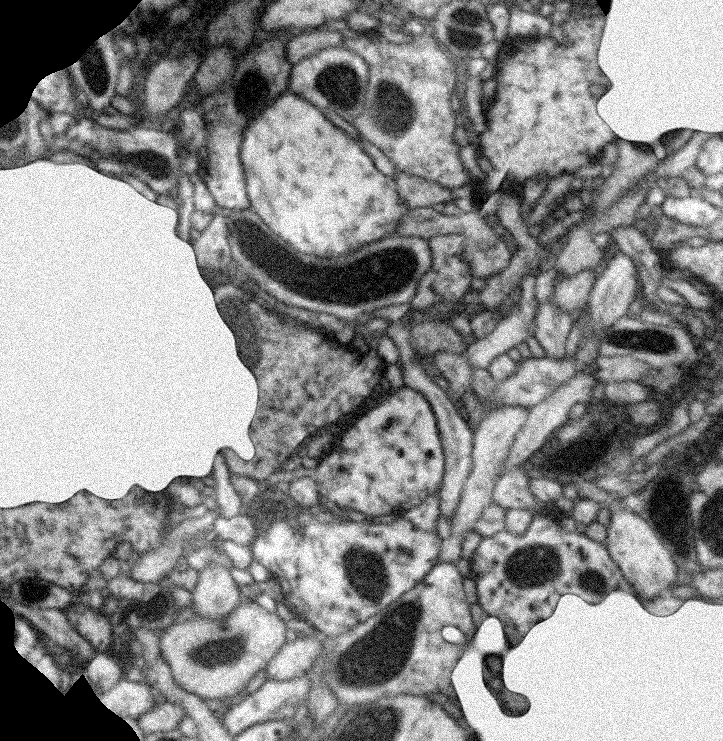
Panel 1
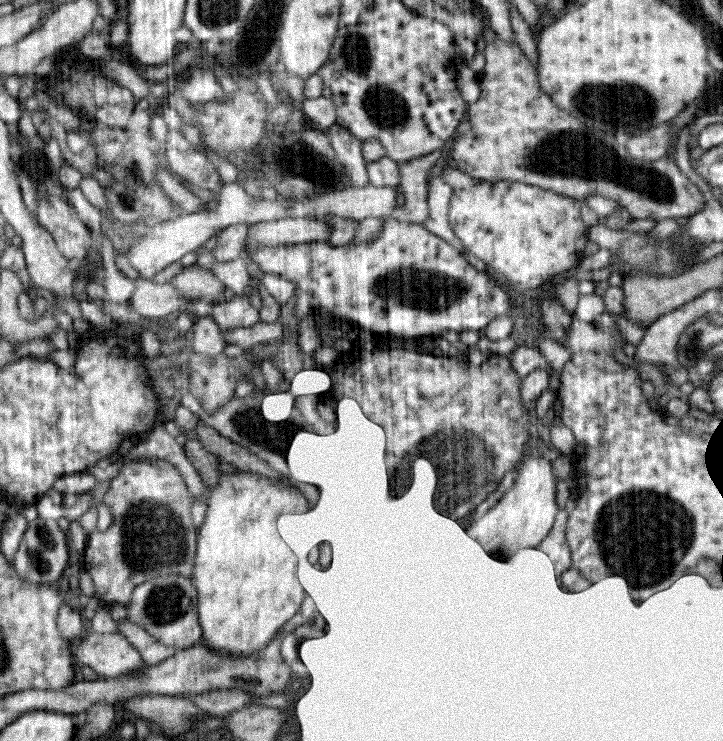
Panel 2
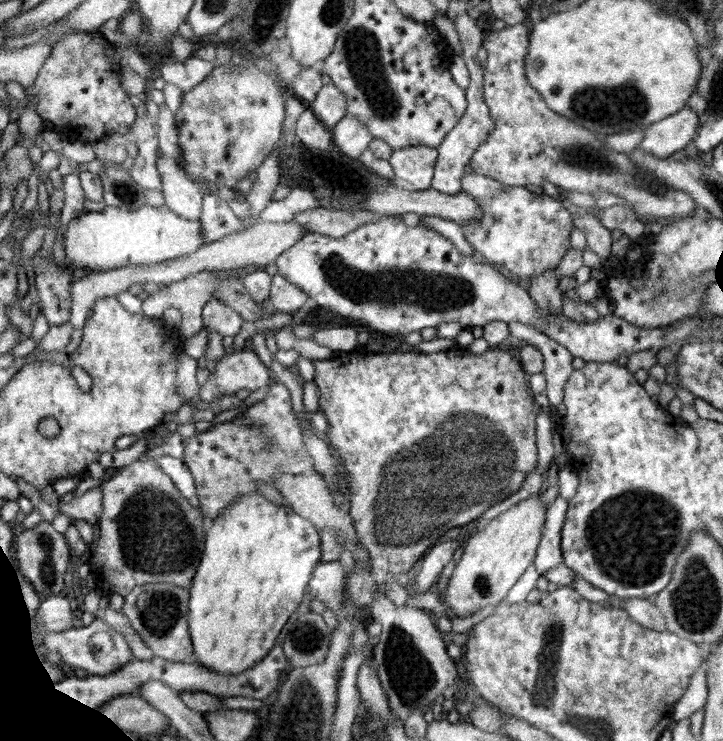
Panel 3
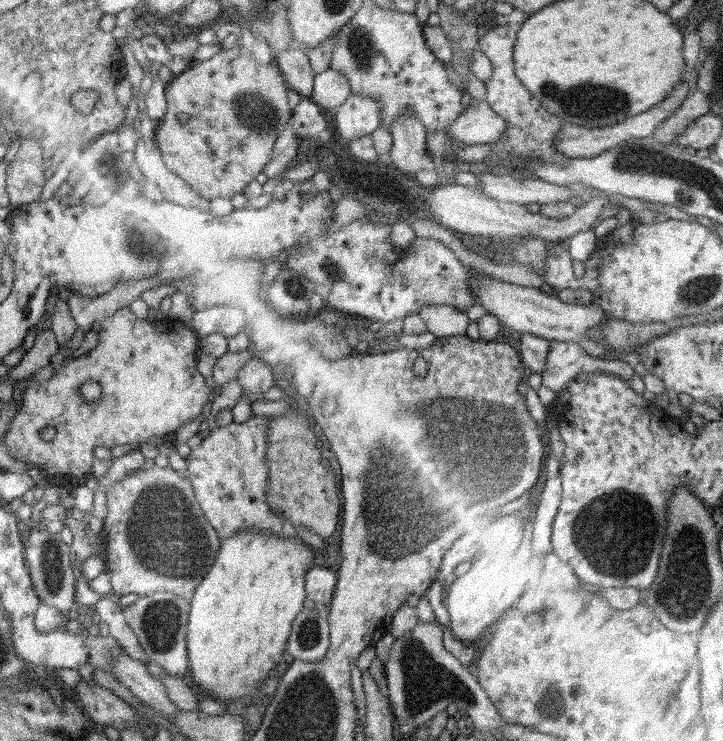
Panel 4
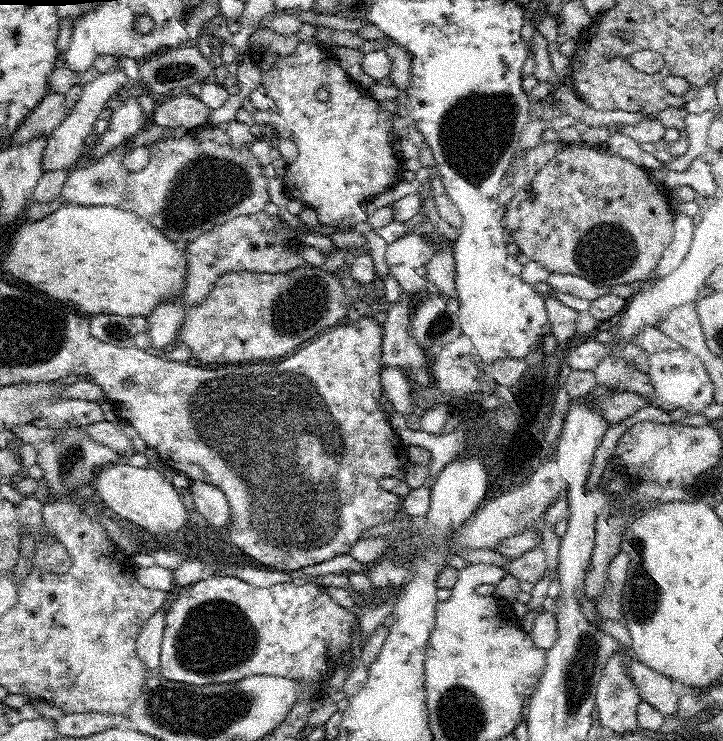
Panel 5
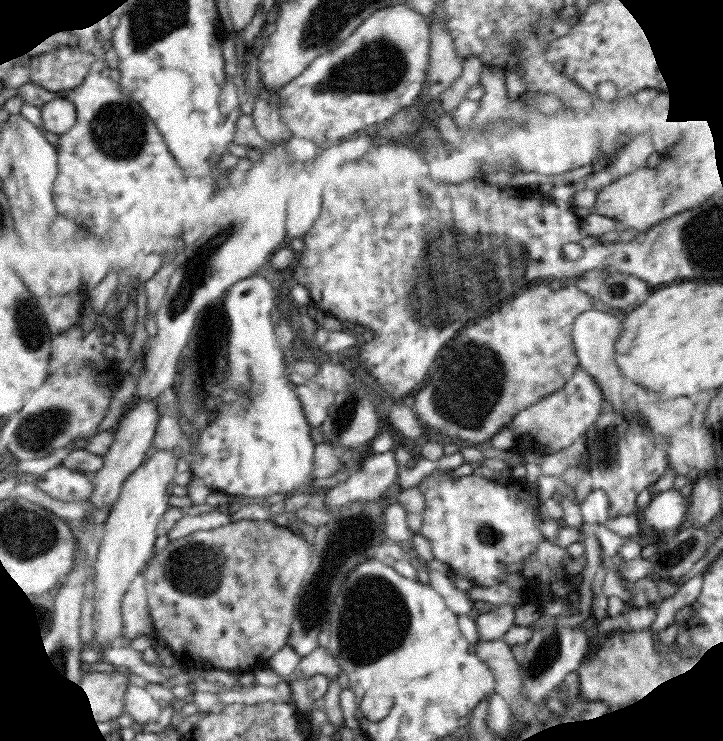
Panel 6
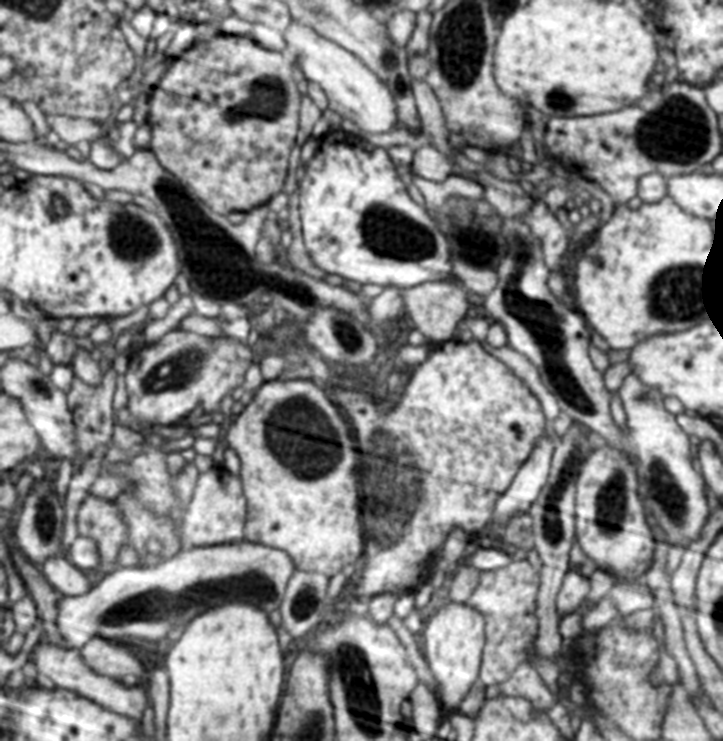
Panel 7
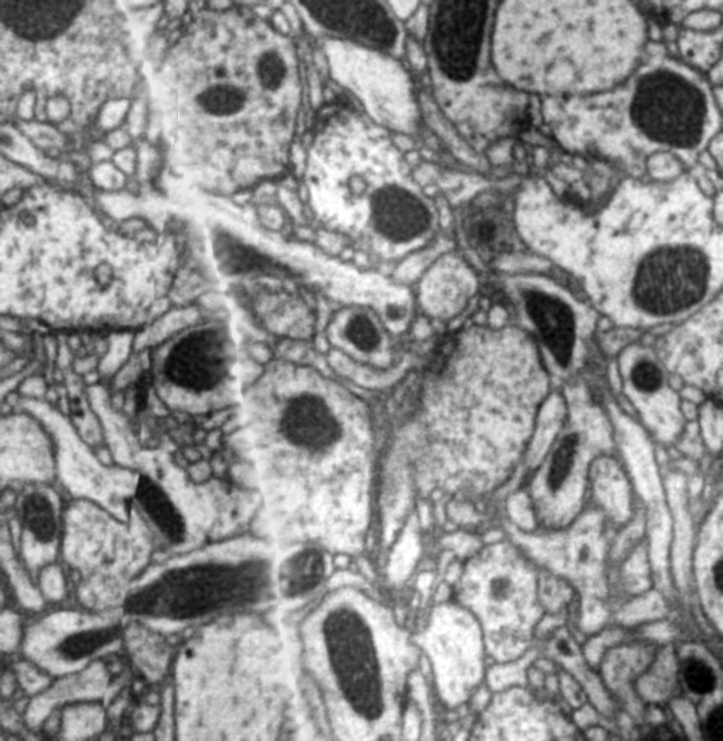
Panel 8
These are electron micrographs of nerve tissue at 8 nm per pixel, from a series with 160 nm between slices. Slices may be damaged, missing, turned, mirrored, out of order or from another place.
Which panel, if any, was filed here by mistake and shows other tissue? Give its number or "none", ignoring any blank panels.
none

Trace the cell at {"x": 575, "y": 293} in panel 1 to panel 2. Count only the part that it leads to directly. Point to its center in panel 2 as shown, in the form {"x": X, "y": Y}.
{"x": 195, "y": 283}

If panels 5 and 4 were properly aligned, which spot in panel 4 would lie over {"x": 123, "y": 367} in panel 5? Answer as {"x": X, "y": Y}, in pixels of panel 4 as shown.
{"x": 345, "y": 621}

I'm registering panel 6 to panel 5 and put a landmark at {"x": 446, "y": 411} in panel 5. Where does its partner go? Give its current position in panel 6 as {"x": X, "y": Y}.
{"x": 294, "y": 361}

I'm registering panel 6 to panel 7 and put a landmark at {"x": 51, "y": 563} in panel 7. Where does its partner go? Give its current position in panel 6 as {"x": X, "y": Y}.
{"x": 695, "y": 537}

